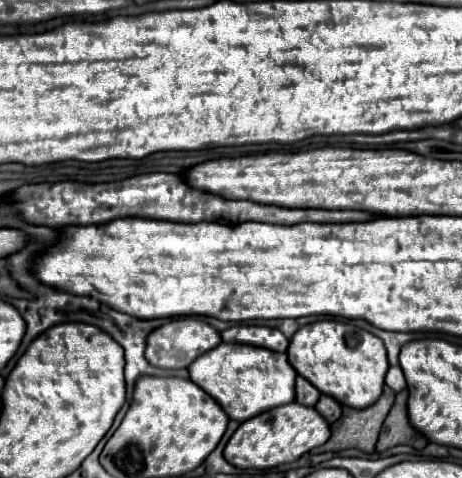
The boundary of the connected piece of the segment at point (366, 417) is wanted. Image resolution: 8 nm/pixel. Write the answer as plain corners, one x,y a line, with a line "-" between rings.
386,386
380,400
368,408
344,408
342,418
332,424
332,436
318,452
338,452
346,448
358,448
366,454
374,452
382,422
394,404
394,392

